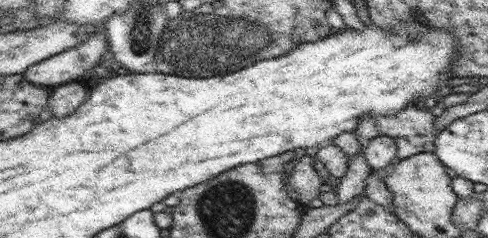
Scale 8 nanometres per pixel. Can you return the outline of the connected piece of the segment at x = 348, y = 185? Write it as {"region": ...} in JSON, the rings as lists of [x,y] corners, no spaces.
{"region":[[[363,149],[349,160],[349,168],[344,177],[340,178],[337,193],[339,203],[346,203],[365,191],[366,174],[372,171],[364,157]]]}

